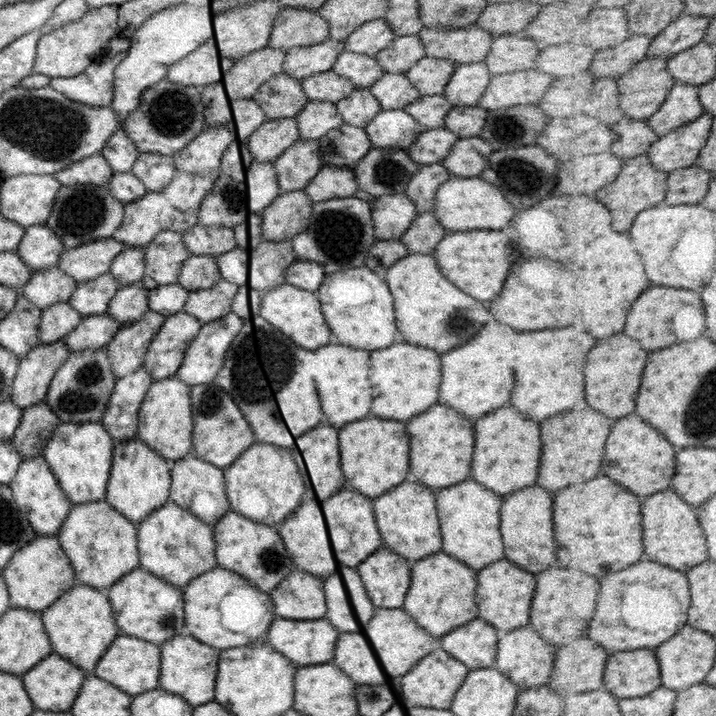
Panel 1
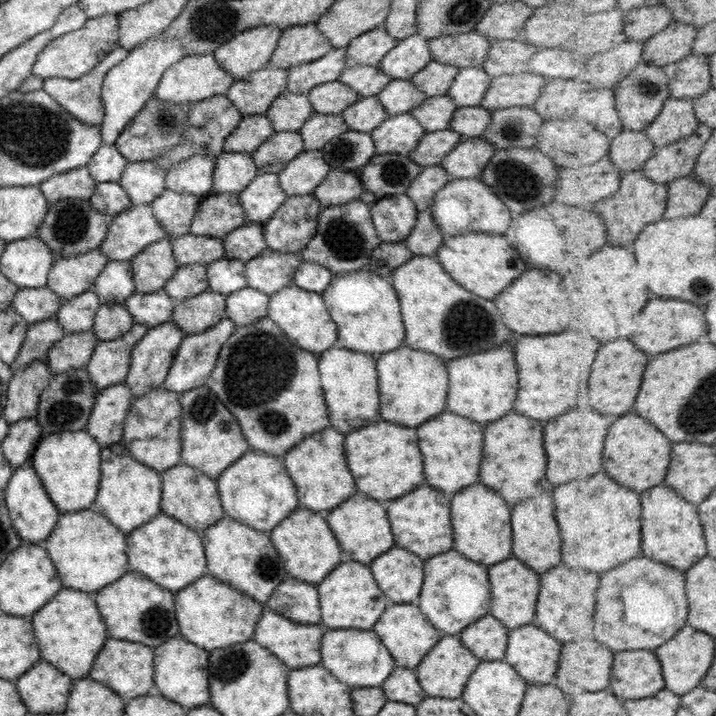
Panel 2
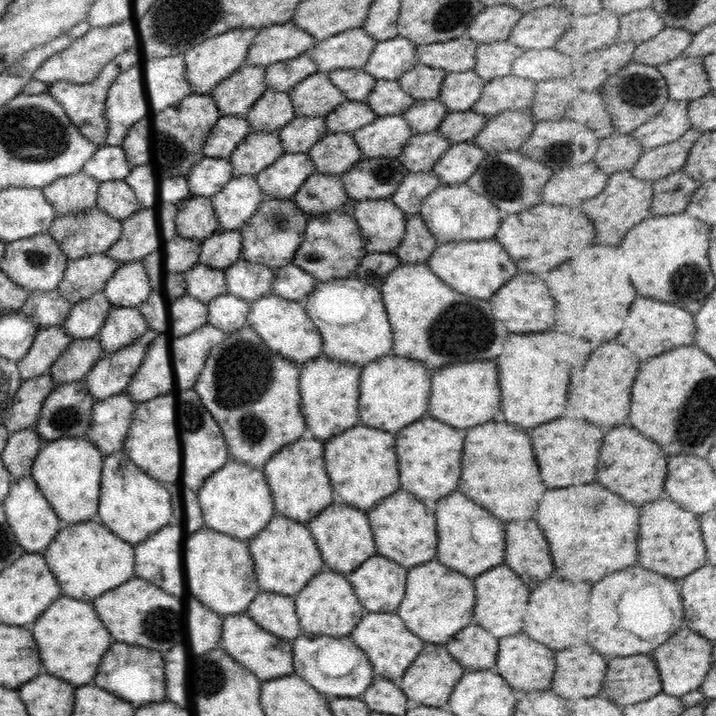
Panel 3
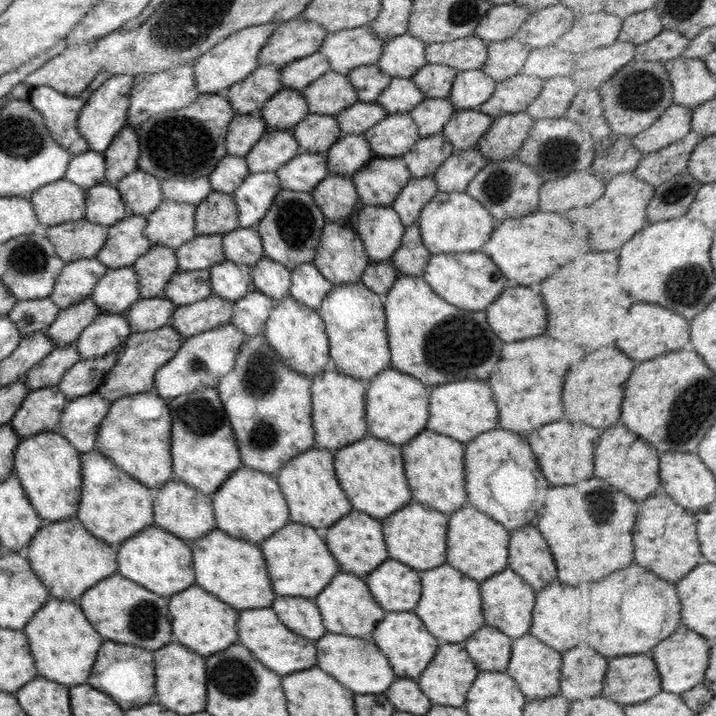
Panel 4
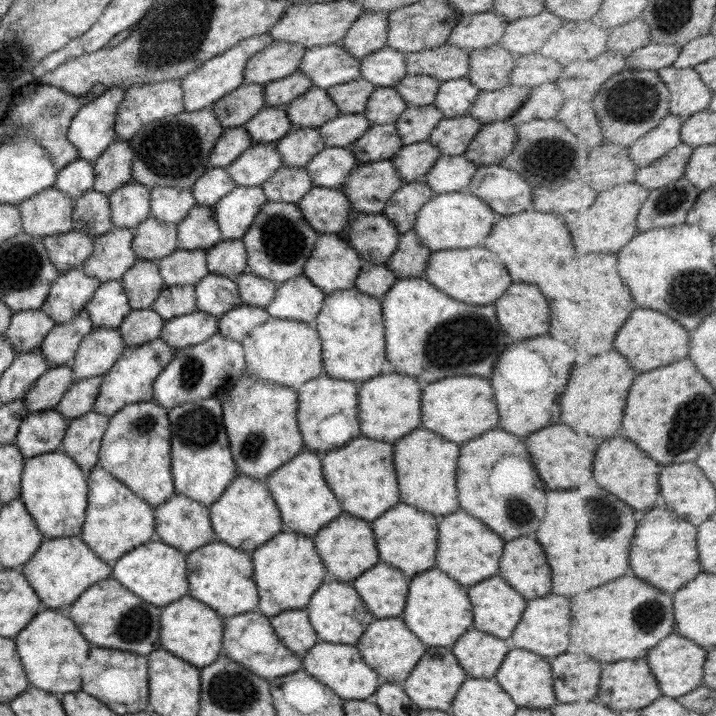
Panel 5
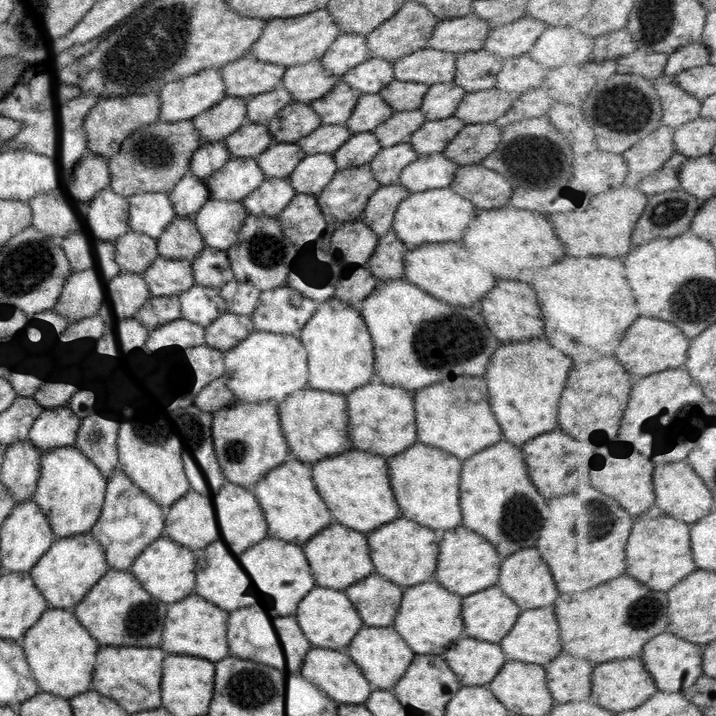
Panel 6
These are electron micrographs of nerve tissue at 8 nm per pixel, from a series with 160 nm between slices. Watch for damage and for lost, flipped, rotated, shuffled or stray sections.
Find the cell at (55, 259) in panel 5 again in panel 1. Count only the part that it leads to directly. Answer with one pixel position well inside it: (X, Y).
(81, 215)

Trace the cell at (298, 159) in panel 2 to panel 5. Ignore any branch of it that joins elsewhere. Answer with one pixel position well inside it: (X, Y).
(287, 185)

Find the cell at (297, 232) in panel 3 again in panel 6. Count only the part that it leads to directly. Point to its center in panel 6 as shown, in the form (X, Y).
(262, 258)

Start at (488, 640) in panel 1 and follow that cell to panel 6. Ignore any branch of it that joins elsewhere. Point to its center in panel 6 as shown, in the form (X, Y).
(475, 663)

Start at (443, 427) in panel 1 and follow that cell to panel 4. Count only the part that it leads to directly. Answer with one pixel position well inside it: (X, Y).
(434, 464)

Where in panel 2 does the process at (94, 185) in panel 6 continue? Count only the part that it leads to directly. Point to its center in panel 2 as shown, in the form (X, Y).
(156, 129)

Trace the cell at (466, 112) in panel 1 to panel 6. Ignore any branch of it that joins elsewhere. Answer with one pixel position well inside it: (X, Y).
(432, 138)

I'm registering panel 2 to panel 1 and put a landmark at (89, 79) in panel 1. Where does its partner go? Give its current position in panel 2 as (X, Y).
(86, 82)

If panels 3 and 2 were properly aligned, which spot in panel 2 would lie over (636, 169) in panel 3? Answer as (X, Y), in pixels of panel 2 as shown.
(641, 177)

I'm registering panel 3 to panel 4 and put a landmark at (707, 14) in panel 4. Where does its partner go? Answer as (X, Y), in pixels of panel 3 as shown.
(699, 19)

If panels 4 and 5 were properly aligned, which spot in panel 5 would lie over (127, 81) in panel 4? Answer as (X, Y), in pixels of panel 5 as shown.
(126, 83)

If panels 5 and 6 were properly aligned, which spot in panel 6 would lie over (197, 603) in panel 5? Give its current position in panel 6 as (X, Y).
(208, 594)

